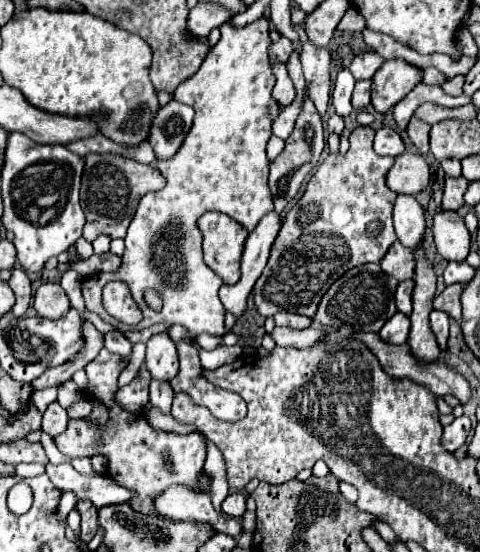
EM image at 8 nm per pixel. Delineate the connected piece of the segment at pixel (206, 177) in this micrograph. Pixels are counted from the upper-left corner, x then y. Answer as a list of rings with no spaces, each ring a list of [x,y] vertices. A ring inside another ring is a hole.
[[[259,18],[255,22],[251,22],[245,28],[233,28],[229,22],[225,22],[221,28],[221,40],[209,50],[207,58],[203,60],[201,68],[187,78],[183,84],[179,84],[179,88],[175,90],[175,100],[189,104],[195,108],[195,120],[193,120],[193,128],[187,134],[187,140],[183,142],[183,148],[171,158],[171,160],[159,160],[157,168],[161,170],[161,174],[167,180],[167,186],[159,192],[149,192],[141,198],[135,218],[129,226],[129,232],[125,236],[125,252],[121,258],[121,266],[117,272],[99,272],[93,274],[89,278],[83,280],[83,298],[87,304],[87,310],[97,314],[101,320],[109,322],[111,326],[129,332],[129,330],[143,330],[147,326],[153,324],[181,324],[183,328],[187,328],[191,342],[177,342],[177,354],[179,354],[179,374],[169,382],[173,392],[185,392],[191,396],[193,404],[197,406],[205,406],[217,420],[225,420],[225,422],[237,422],[243,420],[247,414],[247,404],[239,394],[221,390],[219,386],[211,384],[205,376],[203,376],[203,366],[199,360],[199,350],[201,346],[197,344],[197,336],[201,332],[207,334],[215,334],[221,336],[225,334],[223,330],[223,318],[225,318],[225,308],[219,300],[219,288],[221,288],[221,278],[205,264],[203,260],[203,234],[197,228],[197,218],[209,210],[215,212],[229,212],[229,216],[239,222],[241,226],[245,226],[245,230],[253,232],[255,226],[259,224],[259,220],[273,210],[273,202],[271,202],[271,192],[267,186],[267,176],[269,176],[269,166],[271,160],[267,158],[267,142],[273,136],[273,122],[279,116],[279,102],[273,98],[273,86],[275,86],[275,76],[269,68],[269,46],[271,46],[271,38],[269,38],[269,22],[265,18]],[[177,226],[179,238],[177,238],[177,250],[181,252],[181,258],[185,260],[185,272],[181,274],[181,280],[171,282],[165,280],[165,274],[155,266],[155,262],[151,262],[151,256],[155,254],[155,250],[163,248],[163,238],[167,238],[167,228]],[[107,280],[123,280],[129,284],[131,294],[135,298],[135,302],[141,306],[143,310],[143,320],[129,328],[123,326],[119,320],[116,320],[105,312],[102,304],[102,289],[103,284]],[[145,290],[157,290],[159,296],[163,298],[163,308],[161,310],[153,310],[149,308],[149,304],[145,302]]]

